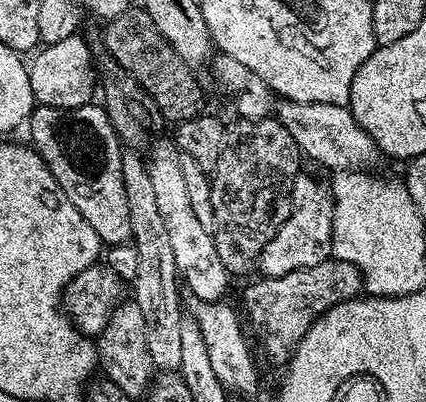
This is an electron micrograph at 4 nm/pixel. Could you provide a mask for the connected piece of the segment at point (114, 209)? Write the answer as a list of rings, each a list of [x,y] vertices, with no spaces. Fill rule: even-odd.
[[[88,104],[70,110],[56,110],[55,107],[38,105],[27,121],[30,138],[28,141],[55,176],[59,188],[63,188],[67,200],[75,204],[79,216],[85,218],[87,224],[91,224],[91,228],[95,228],[102,243],[119,246],[132,239],[131,217],[128,212],[127,195],[123,182],[123,164],[121,163],[123,143],[111,128],[111,120],[105,115],[104,109],[100,105],[95,105]]]

